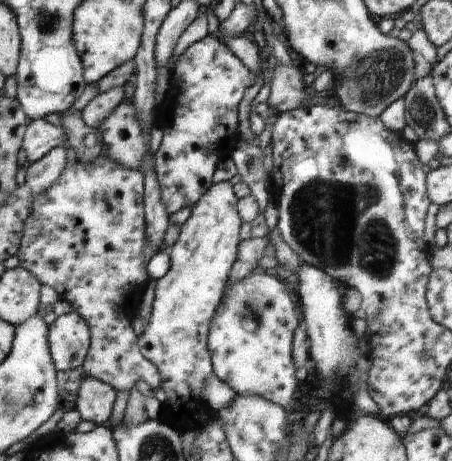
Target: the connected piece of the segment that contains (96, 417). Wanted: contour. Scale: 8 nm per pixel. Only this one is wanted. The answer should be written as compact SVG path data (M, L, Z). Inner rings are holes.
M84 374L77 390L75 409L80 413L83 421L104 425L104 422L112 416L114 398L116 392L108 384Z

